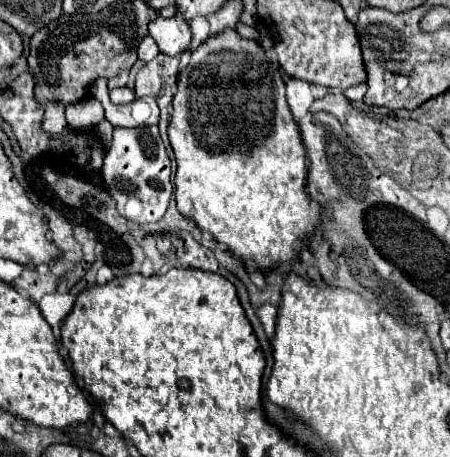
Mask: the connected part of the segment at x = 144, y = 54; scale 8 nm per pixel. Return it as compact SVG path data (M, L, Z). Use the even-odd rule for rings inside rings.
M149 35L141 41L141 45L137 49L139 49L139 59L145 61L145 63L151 61L151 59L155 59L159 55L159 47L157 47L155 39L151 39Z

